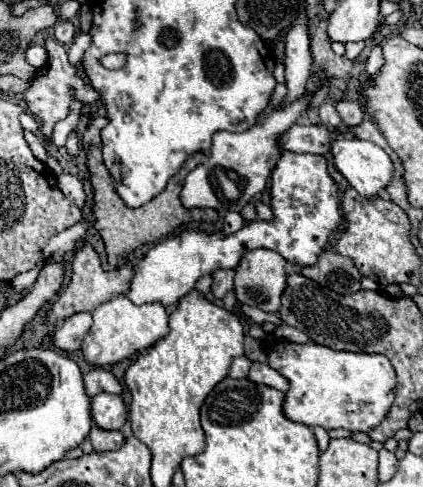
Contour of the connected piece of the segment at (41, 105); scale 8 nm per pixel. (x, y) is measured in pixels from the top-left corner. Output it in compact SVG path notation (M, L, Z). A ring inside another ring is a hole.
M46 37L44 39L44 47L48 51L48 63L44 67L44 73L34 75L32 85L22 95L24 95L24 101L26 101L28 109L30 109L30 113L34 113L42 121L42 129L40 131L42 131L44 139L48 143L52 143L52 129L54 129L54 125L60 119L66 119L66 115L70 113L68 107L70 107L74 97L80 103L88 103L88 105L100 105L102 101L98 101L100 93L88 81L84 81L84 77L78 73L78 67L68 61L68 51L66 51L66 47L62 43L58 43L52 37ZM70 89L74 91L74 95L70 95Z

